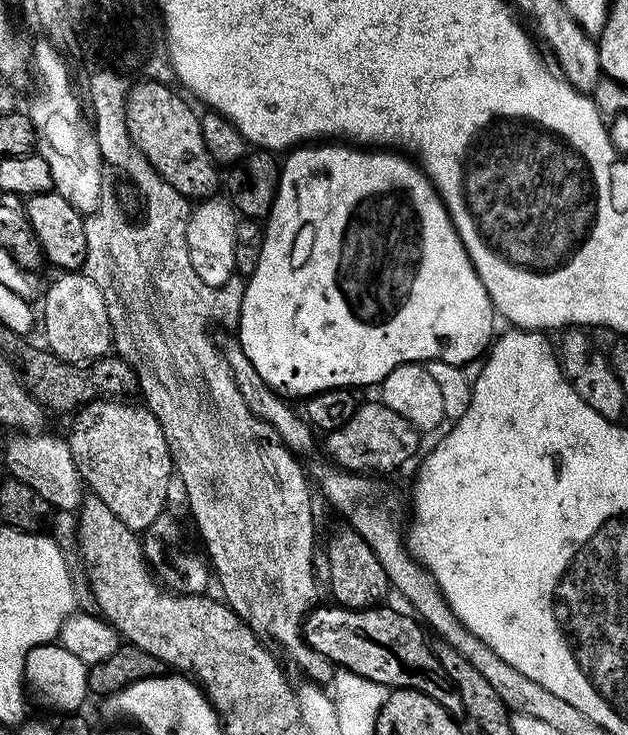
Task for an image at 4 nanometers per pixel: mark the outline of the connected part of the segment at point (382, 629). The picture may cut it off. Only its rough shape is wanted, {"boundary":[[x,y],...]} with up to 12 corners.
{"boundary":[[313,607],[304,640],[337,669],[418,690],[462,698],[415,615]]}

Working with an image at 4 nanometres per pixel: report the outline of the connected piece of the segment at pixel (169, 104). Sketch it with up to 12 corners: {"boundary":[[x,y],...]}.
{"boundary":[[165,81],[129,89],[127,130],[192,200],[221,177],[200,116]]}

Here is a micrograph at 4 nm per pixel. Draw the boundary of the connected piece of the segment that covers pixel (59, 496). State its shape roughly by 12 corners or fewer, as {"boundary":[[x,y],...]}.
{"boundary":[[16,434],[4,448],[11,479],[53,509],[86,495],[67,439]]}

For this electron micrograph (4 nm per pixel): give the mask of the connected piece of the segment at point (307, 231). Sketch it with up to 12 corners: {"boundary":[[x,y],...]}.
{"boundary":[[280,164],[239,346],[272,391],[468,366],[492,300],[424,169]]}

